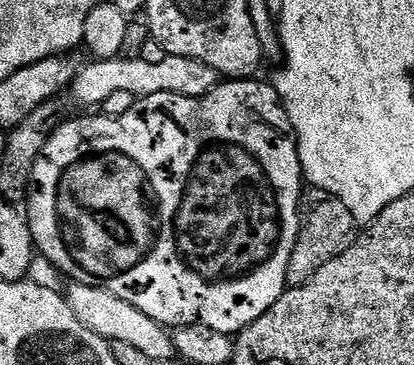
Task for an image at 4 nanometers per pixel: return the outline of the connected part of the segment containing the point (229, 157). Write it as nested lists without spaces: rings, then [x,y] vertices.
[[[230,78],[203,96],[152,94],[135,99],[128,114],[83,116],[86,116],[83,120],[67,119],[58,125],[38,155],[30,175],[30,190],[24,201],[24,212],[28,217],[30,237],[34,239],[34,247],[41,259],[43,256],[52,267],[59,268],[67,276],[67,281],[87,284],[93,288],[113,286],[120,299],[136,306],[136,310],[148,314],[148,318],[163,326],[184,328],[187,324],[202,324],[217,332],[237,334],[256,322],[256,318],[266,313],[287,289],[288,258],[298,236],[296,221],[300,216],[304,187],[297,143],[293,135],[286,133],[285,136],[278,129],[286,120],[286,111],[282,108],[273,83],[261,84],[258,78]]]

